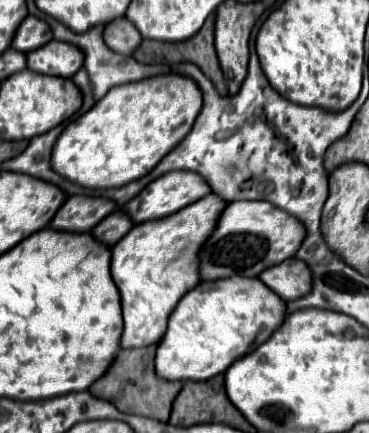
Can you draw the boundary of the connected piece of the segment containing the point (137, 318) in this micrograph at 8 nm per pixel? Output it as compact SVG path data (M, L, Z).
M209 193L209 197L191 203L171 215L169 219L153 219L153 223L135 225L115 247L111 257L111 275L121 293L125 331L121 345L145 347L157 343L165 331L169 315L173 313L179 299L199 285L197 275L197 247L205 243L205 235L213 231L217 215L229 203L219 195Z

